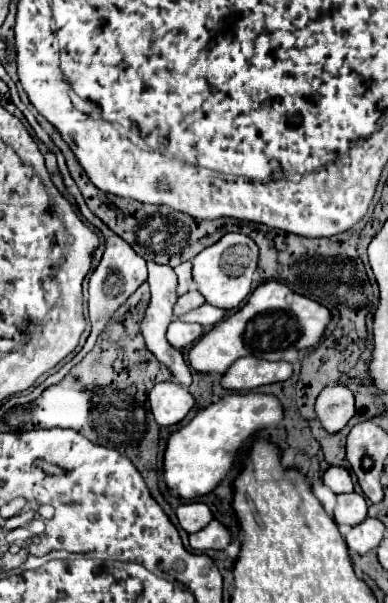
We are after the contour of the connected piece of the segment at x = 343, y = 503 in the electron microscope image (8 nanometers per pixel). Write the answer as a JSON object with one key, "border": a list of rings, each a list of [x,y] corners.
{"border":[[[358,493],[338,495],[338,503],[334,509],[336,523],[358,525],[366,519],[366,515],[368,515],[368,505],[366,505],[366,499],[362,495],[358,495]]]}

